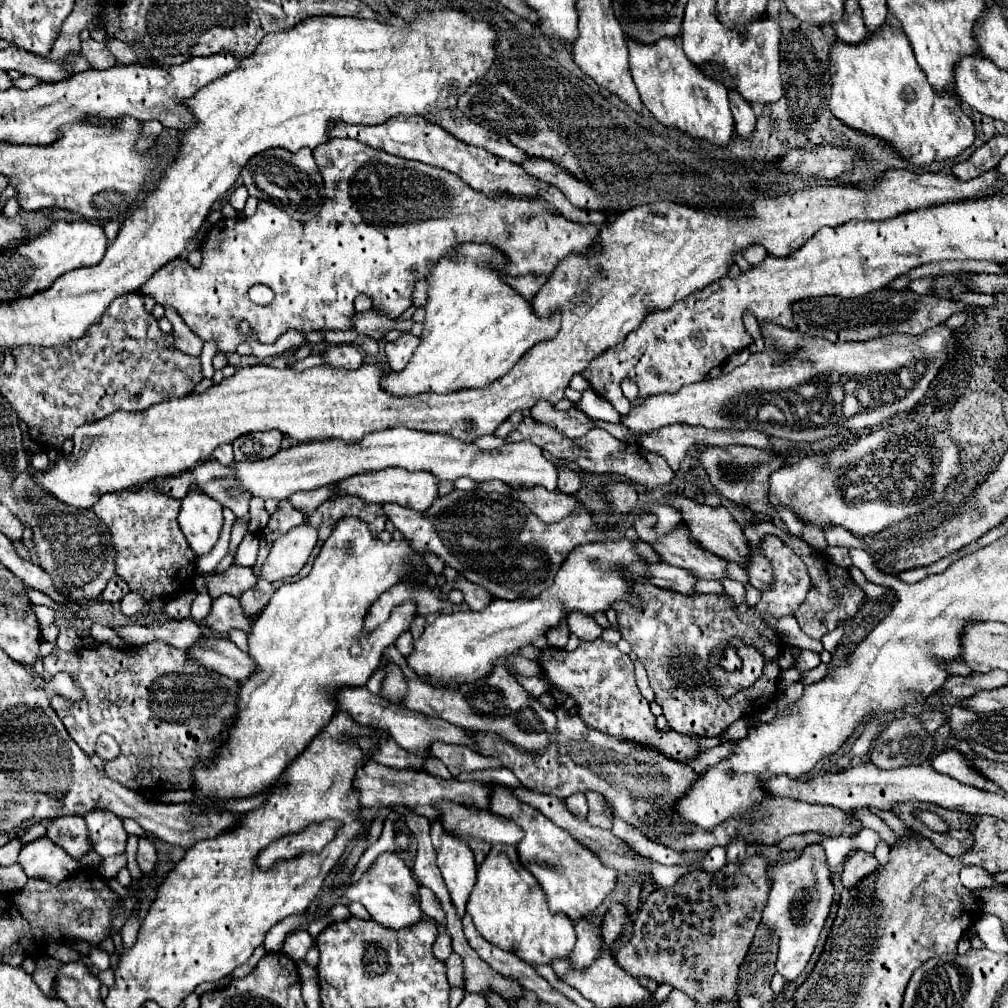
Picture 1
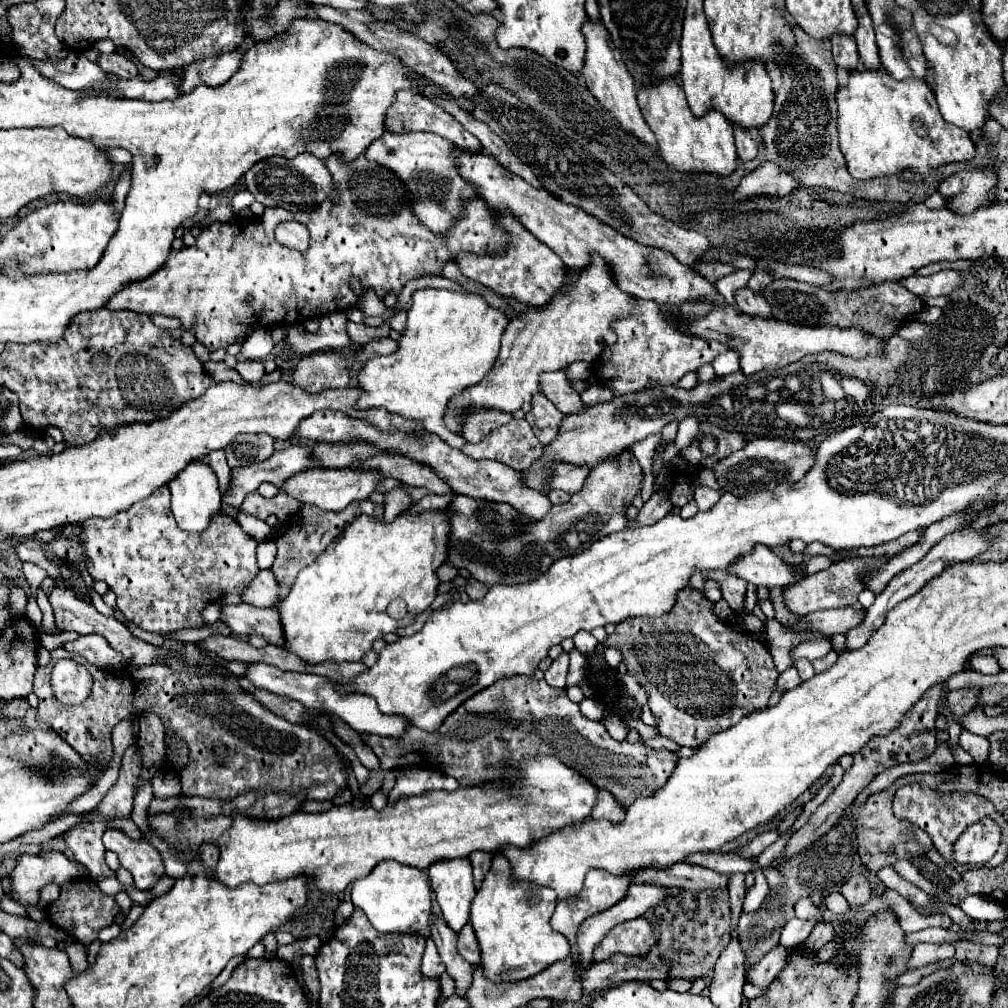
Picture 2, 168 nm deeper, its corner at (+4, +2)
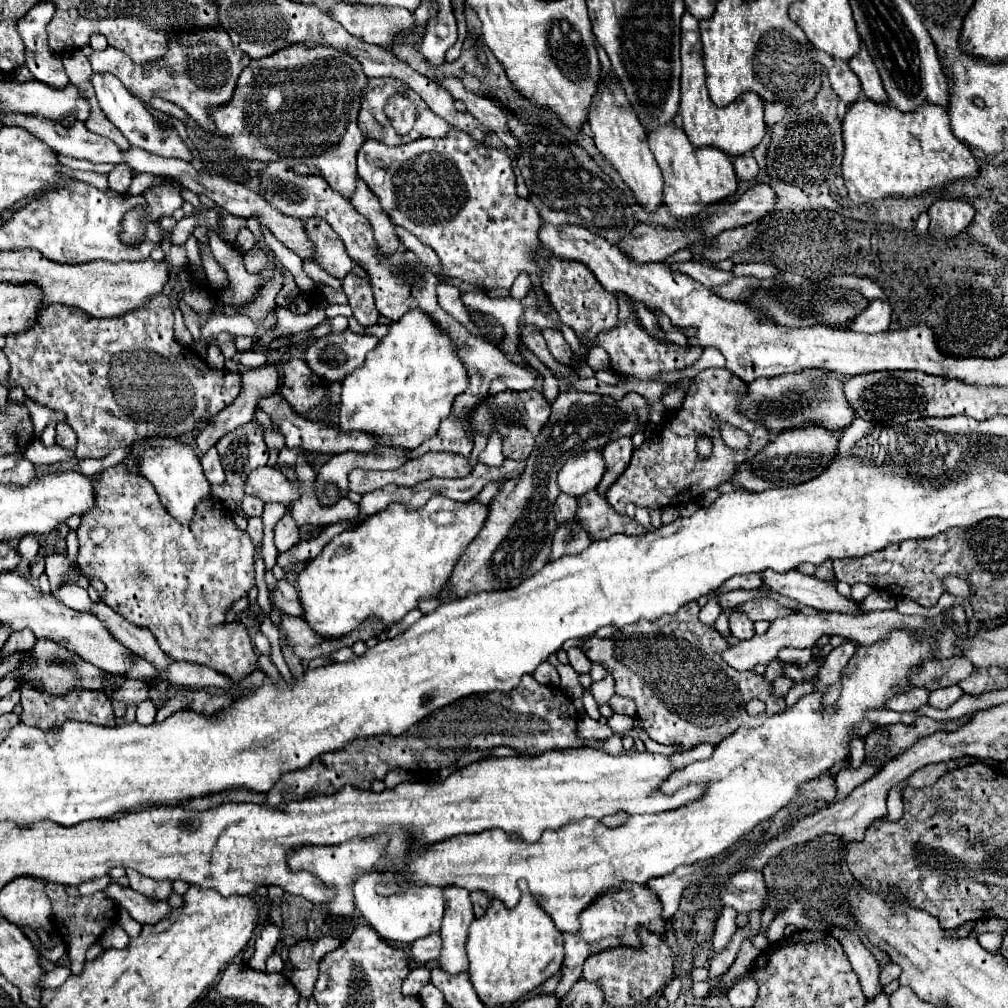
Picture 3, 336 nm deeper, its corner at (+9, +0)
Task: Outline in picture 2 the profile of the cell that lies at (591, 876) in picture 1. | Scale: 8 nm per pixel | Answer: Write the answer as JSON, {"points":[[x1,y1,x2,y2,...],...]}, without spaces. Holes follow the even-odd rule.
{"points":[[590,870,586,874,586,880,584,880,584,888,580,890,580,894,576,896,570,896,570,898,564,898,564,900,558,900,556,904,556,910,554,910,554,916,550,920,552,928,562,932,570,942,572,942,572,952,574,952,574,958,578,958,578,948,576,948,576,942,574,942,574,936,576,936,576,930,580,926,580,922,586,918,586,916,592,916,592,914,598,914,610,906,614,906,614,902,622,900,626,896,626,890,630,886,630,880,626,876,616,876,616,874,610,874,606,870]]}

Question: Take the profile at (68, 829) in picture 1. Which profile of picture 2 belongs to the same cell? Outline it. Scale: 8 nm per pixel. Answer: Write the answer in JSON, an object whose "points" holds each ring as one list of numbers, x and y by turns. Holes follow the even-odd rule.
{"points":[[116,818,116,820,108,820,108,822,84,822,84,824,74,826,74,828,72,828,72,830,68,830,68,832,64,832,64,834,60,834,60,836,52,838,50,848,52,848,52,850,60,850,60,852,72,850,74,858,76,858,80,864,84,864,84,866,88,868,88,872,90,872,90,876,92,876,92,878,102,878,102,886,100,886,100,890,102,890,104,894,116,894,116,892,120,892,120,890,126,890,126,892,128,892,128,896,130,896,134,902,138,902,138,904,148,904,148,902,152,900,148,894,144,894,144,892,142,892,142,890,138,890,136,886,122,886,122,884,116,880,116,874,106,866,106,862,104,862,102,834,104,834,104,830,106,830,108,826,122,828,124,832,128,832,128,834,132,834,132,836,142,836,142,832,138,830,138,826,136,826,132,820,118,820,118,818]]}

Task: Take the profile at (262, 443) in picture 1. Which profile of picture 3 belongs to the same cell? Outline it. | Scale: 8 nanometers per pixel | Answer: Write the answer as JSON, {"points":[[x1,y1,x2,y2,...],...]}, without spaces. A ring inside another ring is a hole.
{"points":[[255,420,239,426,237,430,225,434,217,444,215,444,217,452,219,452,219,458,221,458,221,464,223,464,223,470,227,474,227,480,223,486,213,486,213,496,215,498,221,498,221,500,235,500,237,504,241,502,243,498,243,492,241,492,241,484,245,484,245,476,249,476,251,470,259,468,259,466,265,466,267,464,267,458,269,458,269,448,265,446,263,442,263,432,259,428,259,424]]}

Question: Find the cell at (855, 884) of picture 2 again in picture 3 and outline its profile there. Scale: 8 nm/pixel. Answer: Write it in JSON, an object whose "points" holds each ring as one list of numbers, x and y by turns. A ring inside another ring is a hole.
{"points":[[835,928,831,932,833,936,837,936,837,940,841,940,853,970,857,972,859,980,861,980,861,988,865,998,873,1000,883,992,883,986,879,982,879,964,877,960,871,956,871,952,863,946,863,942,859,940,859,936,847,928]]}

